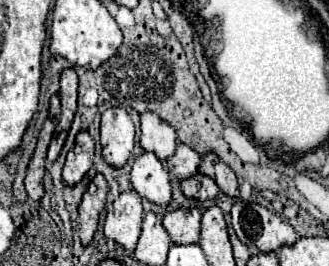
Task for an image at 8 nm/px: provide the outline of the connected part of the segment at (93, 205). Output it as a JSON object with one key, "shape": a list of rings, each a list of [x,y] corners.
{"shape":[[[95,174],[93,178],[97,192],[83,194],[83,202],[79,206],[79,228],[81,228],[81,244],[87,246],[93,240],[93,234],[97,230],[97,222],[99,222],[99,214],[105,208],[105,200],[107,200],[107,182],[103,178],[103,174]]]}

